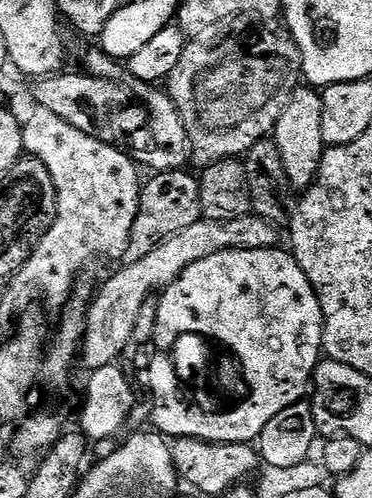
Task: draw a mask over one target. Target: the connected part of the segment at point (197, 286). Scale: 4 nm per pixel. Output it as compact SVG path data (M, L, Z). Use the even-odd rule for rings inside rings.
M271 247L219 251L187 267L164 288L158 299L153 335L155 350L164 351L164 355L153 354L146 372L156 398L150 423L159 434L178 439L201 439L207 443L252 443L259 440L262 429L266 429L282 409L290 409L290 405L301 402L309 394L312 374L322 358L324 314L298 261L287 250L280 250ZM184 337L194 337L208 345L218 359L218 369L234 371L232 385L224 385L217 373L214 387L202 389L189 375L180 375L174 352Z

